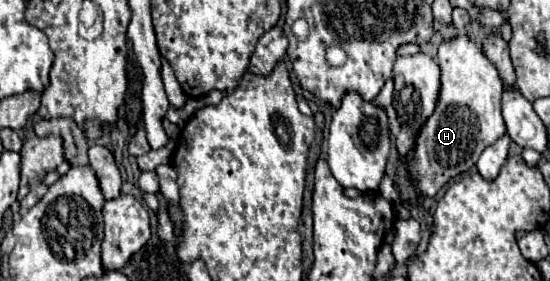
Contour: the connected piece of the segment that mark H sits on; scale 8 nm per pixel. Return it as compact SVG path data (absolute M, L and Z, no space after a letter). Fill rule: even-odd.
M457 35L443 41L437 59L441 67L439 99L409 153L409 175L413 177L415 199L401 201L403 205L417 205L427 197L435 197L451 177L467 173L477 163L483 149L505 135L505 123L501 119L501 77L497 67L483 55L471 37Z

